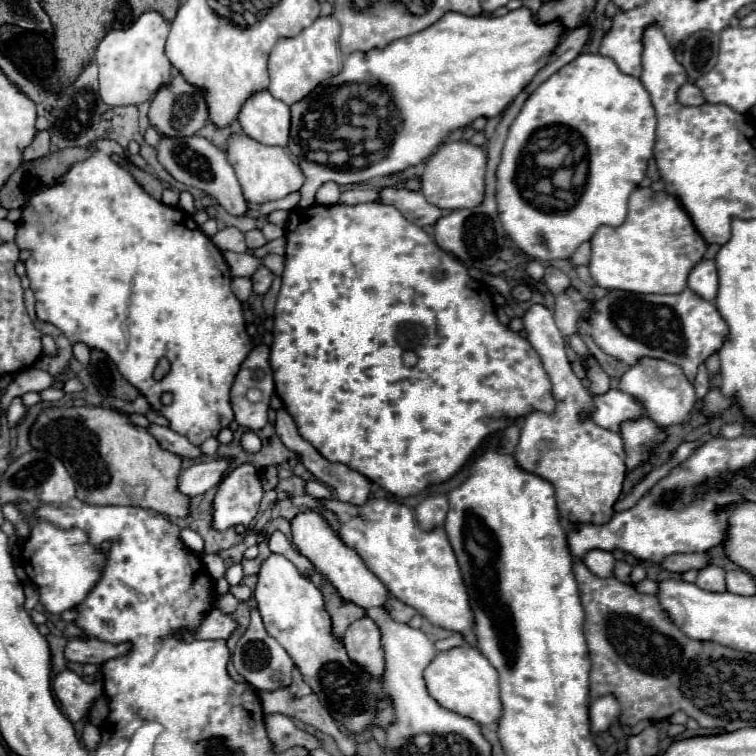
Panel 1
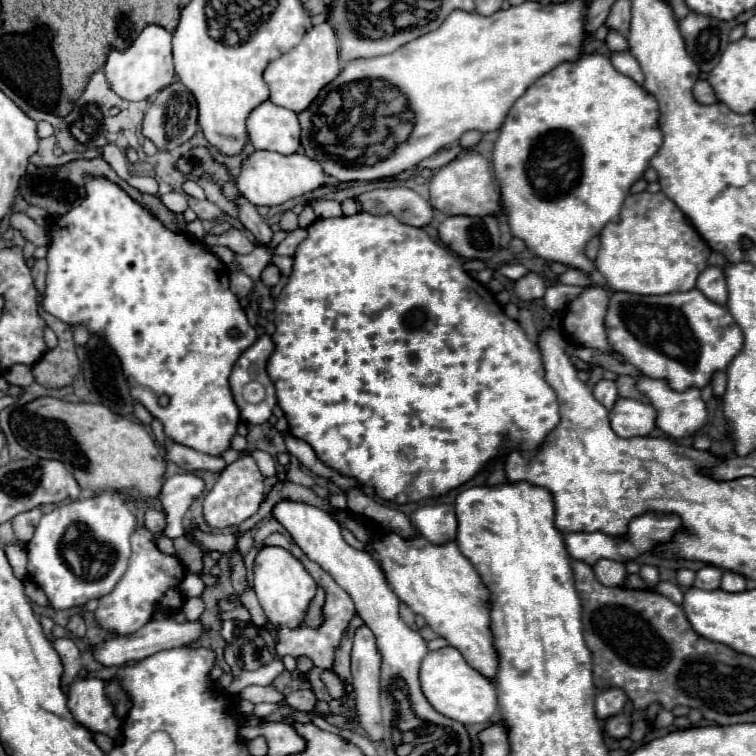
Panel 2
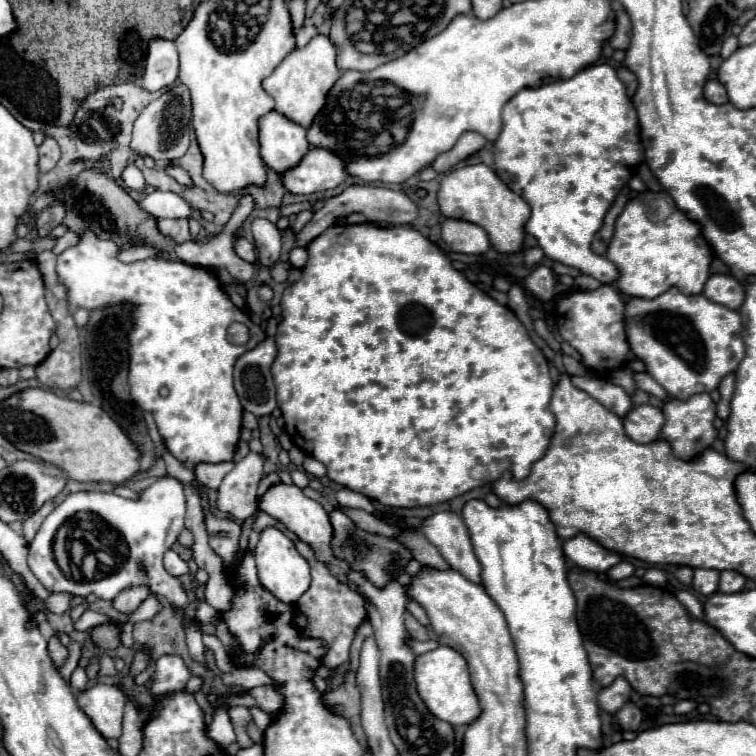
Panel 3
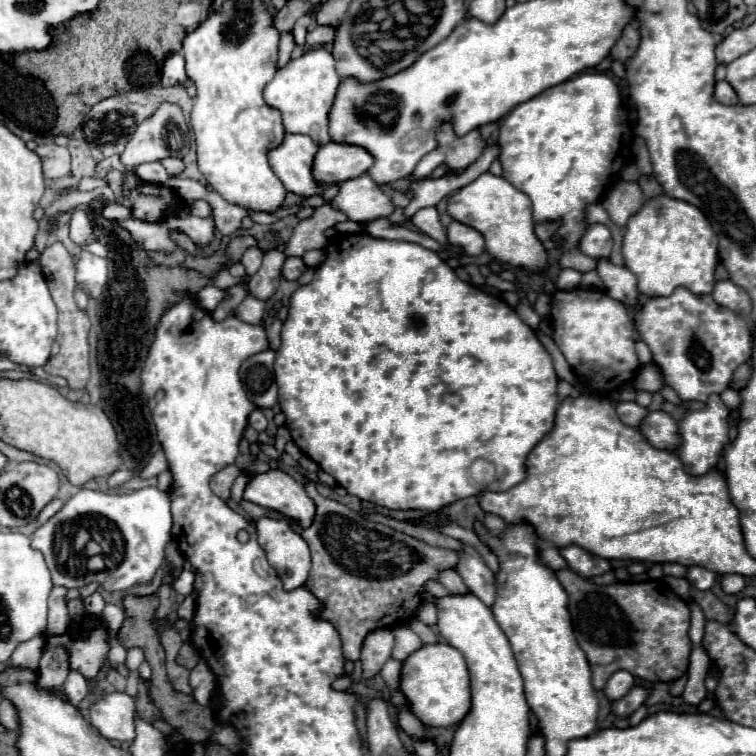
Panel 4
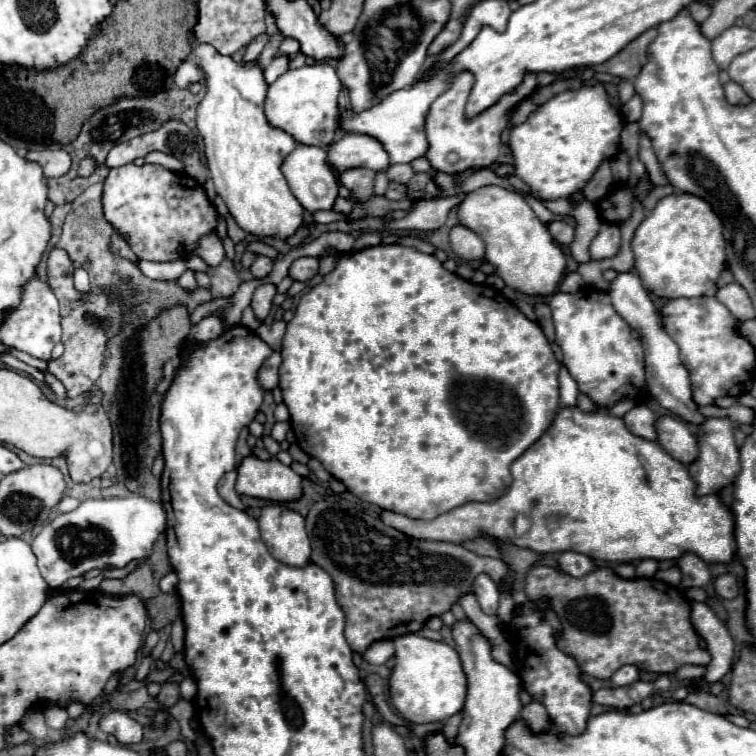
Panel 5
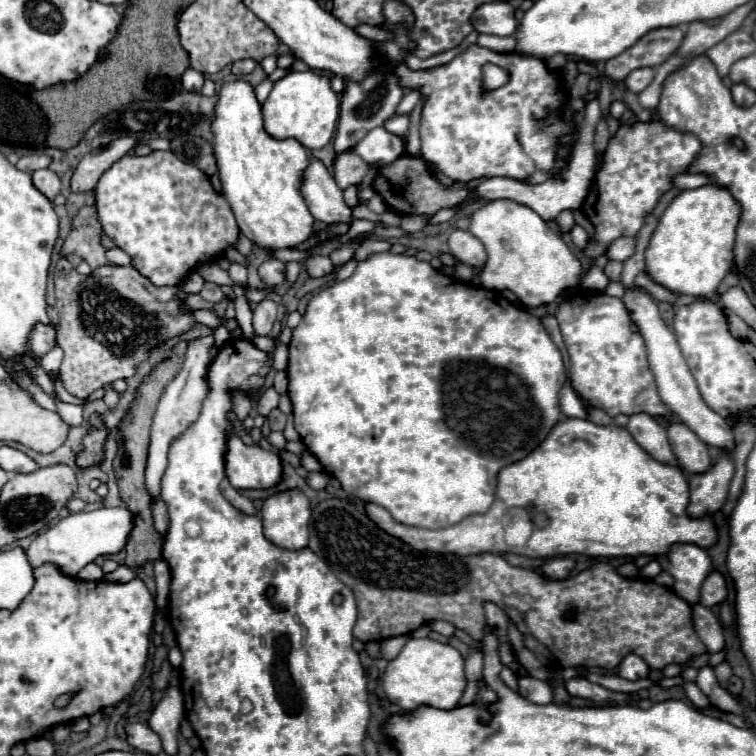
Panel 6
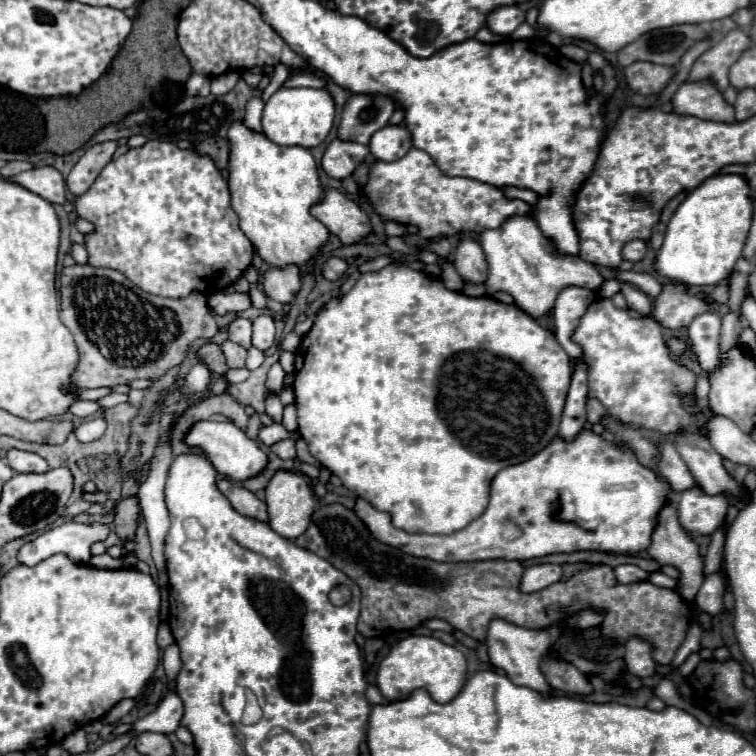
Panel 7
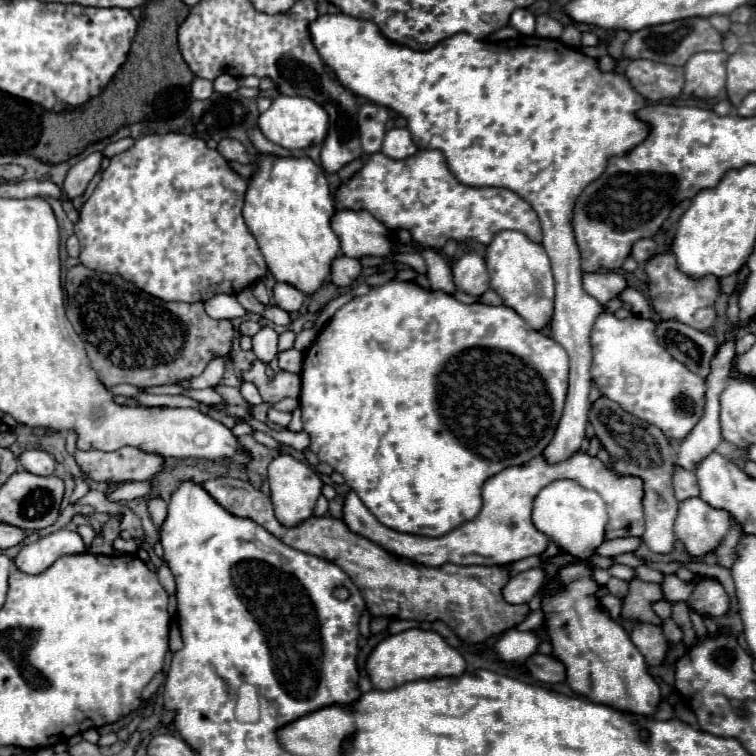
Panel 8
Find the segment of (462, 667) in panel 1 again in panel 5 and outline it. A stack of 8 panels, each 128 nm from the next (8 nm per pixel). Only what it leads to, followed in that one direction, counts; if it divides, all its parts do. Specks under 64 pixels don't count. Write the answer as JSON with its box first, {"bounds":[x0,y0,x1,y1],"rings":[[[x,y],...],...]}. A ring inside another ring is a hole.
{"bounds":[390,634,466,722],"rings":[[[418,634],[398,636],[394,646],[396,666],[390,674],[390,698],[408,722],[442,722],[462,710],[466,698],[466,674],[462,670],[460,654],[452,646]]]}

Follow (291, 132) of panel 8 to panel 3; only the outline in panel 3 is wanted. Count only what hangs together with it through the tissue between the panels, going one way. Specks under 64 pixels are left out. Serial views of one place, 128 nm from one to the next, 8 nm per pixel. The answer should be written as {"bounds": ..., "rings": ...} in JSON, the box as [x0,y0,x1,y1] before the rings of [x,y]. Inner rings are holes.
{"bounds":[262,34,340,130],"rings":[[[318,34],[304,48],[292,50],[262,82],[262,88],[274,98],[278,114],[308,130],[320,108],[324,108],[326,96],[338,78],[340,70],[336,68],[336,48],[332,48],[332,42],[326,36]]]}

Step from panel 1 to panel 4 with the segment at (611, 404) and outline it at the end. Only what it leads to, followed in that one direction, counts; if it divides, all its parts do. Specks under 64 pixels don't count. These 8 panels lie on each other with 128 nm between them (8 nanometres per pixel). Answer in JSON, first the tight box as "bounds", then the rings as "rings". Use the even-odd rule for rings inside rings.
{"bounds":[640,412,680,452],"rings":[[[650,412],[640,426],[640,432],[646,436],[646,440],[660,450],[670,450],[674,452],[680,446],[680,434],[678,434],[678,424],[672,416],[666,412]]]}

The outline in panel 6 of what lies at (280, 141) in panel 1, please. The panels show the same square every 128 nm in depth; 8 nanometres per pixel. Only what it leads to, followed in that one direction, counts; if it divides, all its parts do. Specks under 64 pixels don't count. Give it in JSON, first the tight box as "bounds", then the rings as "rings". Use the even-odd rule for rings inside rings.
{"bounds":[302,158,354,224],"rings":[[[310,158],[310,166],[306,168],[302,180],[302,196],[310,214],[320,222],[350,224],[354,220],[352,208],[344,202],[340,186],[334,182],[326,166],[316,158]]]}

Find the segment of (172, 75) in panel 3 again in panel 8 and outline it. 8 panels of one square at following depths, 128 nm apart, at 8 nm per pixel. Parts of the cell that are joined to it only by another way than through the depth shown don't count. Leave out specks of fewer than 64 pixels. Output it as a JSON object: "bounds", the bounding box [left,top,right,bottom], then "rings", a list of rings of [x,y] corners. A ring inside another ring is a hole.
{"bounds":[192,78,214,100],"rings":[[[194,78],[194,82],[192,82],[192,96],[196,100],[208,100],[212,96],[212,92],[214,92],[214,88],[212,88],[210,80]]]}

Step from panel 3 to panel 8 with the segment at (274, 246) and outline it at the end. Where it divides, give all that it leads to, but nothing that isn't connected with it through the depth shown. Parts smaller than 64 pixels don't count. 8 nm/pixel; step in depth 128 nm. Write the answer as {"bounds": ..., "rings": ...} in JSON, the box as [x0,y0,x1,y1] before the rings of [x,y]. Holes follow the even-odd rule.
{"bounds":[252,326,278,364],"rings":[[[262,326],[260,332],[252,338],[252,342],[254,342],[252,350],[254,350],[256,358],[262,360],[264,364],[272,362],[278,356],[278,334],[272,328]]]}

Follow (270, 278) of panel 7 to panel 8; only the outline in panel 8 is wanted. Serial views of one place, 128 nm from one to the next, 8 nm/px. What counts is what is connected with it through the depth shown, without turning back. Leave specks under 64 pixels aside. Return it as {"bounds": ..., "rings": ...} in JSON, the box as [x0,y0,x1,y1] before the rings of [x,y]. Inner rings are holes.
{"bounds":[274,282,304,314],"rings":[[[278,282],[278,284],[274,286],[274,304],[276,304],[278,308],[282,308],[284,312],[292,314],[292,312],[298,312],[298,310],[302,308],[302,304],[304,304],[304,294],[298,292],[298,290],[296,290],[294,286],[290,286],[290,284]]]}

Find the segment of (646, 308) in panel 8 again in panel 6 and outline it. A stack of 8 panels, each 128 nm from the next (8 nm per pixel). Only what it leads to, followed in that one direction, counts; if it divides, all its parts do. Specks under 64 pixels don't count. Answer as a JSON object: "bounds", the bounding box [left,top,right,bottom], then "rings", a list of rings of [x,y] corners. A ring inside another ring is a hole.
{"bounds":[582,264,610,292],"rings":[[[596,264],[586,272],[586,276],[582,278],[582,288],[584,290],[592,290],[592,292],[604,292],[606,286],[610,284],[610,278],[604,274],[604,270],[600,270]]]}

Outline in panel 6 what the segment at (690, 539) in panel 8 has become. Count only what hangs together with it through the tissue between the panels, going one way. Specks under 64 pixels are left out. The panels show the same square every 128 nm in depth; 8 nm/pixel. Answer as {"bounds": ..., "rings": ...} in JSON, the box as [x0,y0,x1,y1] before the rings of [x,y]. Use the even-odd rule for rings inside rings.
{"bounds":[686,454,734,518],"rings":[[[730,454],[722,456],[704,474],[688,474],[688,486],[690,486],[690,504],[686,508],[688,516],[704,518],[716,514],[726,502],[732,474],[734,474],[734,462]]]}

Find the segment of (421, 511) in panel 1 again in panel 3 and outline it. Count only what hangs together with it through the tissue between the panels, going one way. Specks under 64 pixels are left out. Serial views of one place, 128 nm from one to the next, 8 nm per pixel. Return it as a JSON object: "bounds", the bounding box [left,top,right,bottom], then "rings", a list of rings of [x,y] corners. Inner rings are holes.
{"bounds":[424,512,482,584],"rings":[[[438,512],[424,520],[424,536],[436,544],[446,562],[458,570],[466,580],[482,584],[482,564],[472,550],[468,528],[464,520],[454,512]]]}

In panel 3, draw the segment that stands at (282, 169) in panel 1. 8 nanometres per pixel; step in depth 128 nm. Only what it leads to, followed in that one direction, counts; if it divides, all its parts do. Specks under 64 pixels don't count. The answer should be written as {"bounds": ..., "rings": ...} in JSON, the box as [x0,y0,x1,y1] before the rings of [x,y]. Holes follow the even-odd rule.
{"bounds":[176,148,348,284],"rings":[[[310,148],[304,160],[282,176],[290,194],[312,194],[338,188],[348,178],[348,162],[326,148]],[[244,194],[242,200],[240,200],[238,210],[230,218],[230,222],[224,226],[222,234],[218,234],[216,238],[212,238],[204,244],[198,244],[194,240],[184,242],[184,244],[176,246],[176,254],[180,256],[180,260],[184,260],[192,266],[224,266],[224,268],[228,268],[232,278],[246,284],[254,274],[254,266],[244,264],[244,260],[240,260],[236,256],[236,252],[234,252],[234,234],[242,226],[242,222],[248,218],[252,208],[254,208],[252,196]]]}

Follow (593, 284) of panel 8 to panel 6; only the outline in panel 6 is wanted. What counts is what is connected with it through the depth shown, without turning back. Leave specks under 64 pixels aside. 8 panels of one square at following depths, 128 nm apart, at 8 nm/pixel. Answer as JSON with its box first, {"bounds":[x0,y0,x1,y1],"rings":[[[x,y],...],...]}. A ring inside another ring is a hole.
{"bounds":[470,200,584,308],"rings":[[[492,200],[488,204],[482,204],[472,214],[470,232],[484,244],[484,248],[488,252],[488,262],[486,262],[484,270],[480,272],[480,286],[486,290],[510,290],[518,296],[518,300],[526,308],[538,308],[542,304],[550,304],[564,290],[578,286],[582,280],[584,270],[582,270],[580,260],[570,252],[570,248],[560,238],[560,234],[550,230],[548,224],[528,206],[516,204],[512,200]]]}

